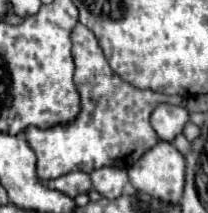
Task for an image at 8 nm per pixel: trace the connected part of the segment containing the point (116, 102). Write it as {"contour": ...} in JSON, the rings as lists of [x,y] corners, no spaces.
{"contour":[[[77,24],[75,30],[71,30],[71,42],[71,54],[75,62],[75,88],[81,96],[81,110],[77,118],[47,130],[37,126],[29,126],[25,130],[25,138],[37,154],[37,174],[41,180],[59,178],[73,170],[93,172],[101,166],[129,168],[151,146],[161,142],[149,124],[153,108],[163,100],[169,100],[169,104],[187,104],[185,98],[173,100],[173,96],[169,98],[153,90],[139,90],[117,76],[105,60],[95,34],[83,24]]]}

